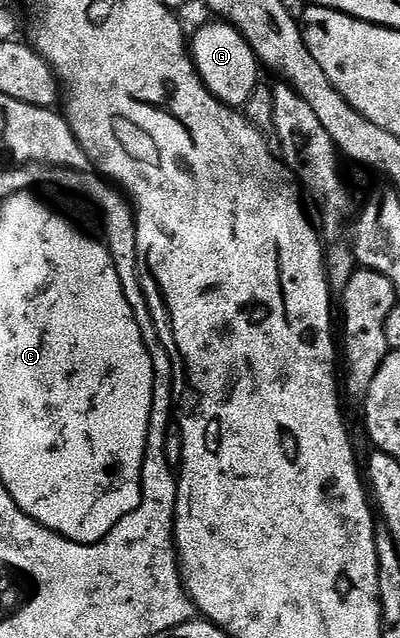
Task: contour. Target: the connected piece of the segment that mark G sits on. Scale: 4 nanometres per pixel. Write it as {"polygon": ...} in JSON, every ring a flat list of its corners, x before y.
{"polygon":[[214,21,201,27,194,36,192,33,190,55,208,91,229,107,241,108,243,104,250,103,252,95,259,88,261,64,253,47,236,27,228,21]]}

